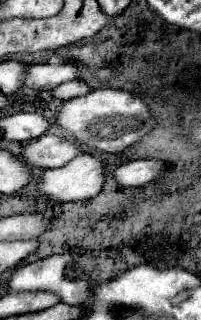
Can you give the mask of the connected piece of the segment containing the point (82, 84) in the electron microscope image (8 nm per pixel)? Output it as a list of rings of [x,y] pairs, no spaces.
[[[72,81],[72,83],[64,83],[60,87],[56,87],[54,97],[62,99],[62,101],[68,101],[68,99],[74,99],[74,97],[82,97],[82,95],[88,95],[90,91],[94,91],[86,81]]]

